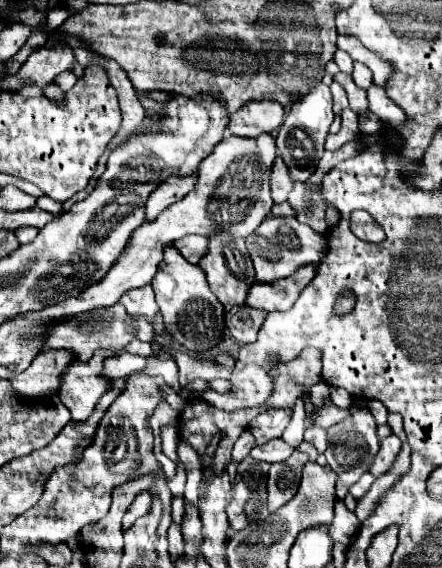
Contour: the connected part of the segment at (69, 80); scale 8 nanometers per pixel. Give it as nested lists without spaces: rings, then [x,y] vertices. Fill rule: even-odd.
[[[65,71],[57,75],[54,80],[64,91],[70,90],[77,82],[77,77],[70,71]]]

